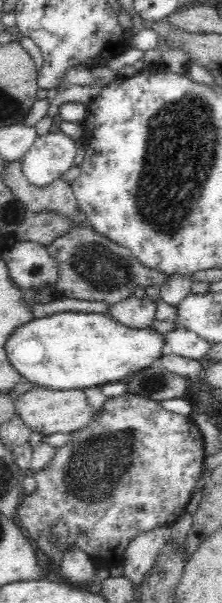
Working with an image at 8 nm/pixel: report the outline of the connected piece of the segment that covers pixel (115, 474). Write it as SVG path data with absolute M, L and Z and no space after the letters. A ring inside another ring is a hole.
M127 390L116 397L107 397L103 402L101 409L92 414L91 420L79 430L70 433L68 442L54 450L51 460L40 471L33 474L35 479L35 490L22 497L18 506L17 522L20 529L25 533L27 539L37 544L39 553L43 554L53 570L57 570L62 564L64 555L70 549L81 549L87 557L93 562L99 563L101 567L109 570L114 567L124 566L127 549L133 543L133 540L143 534L151 532L155 528L171 527L177 518L181 518L191 502L193 490L197 482L202 478L204 470L205 449L204 440L202 439L199 427L188 415L182 415L163 409L159 402L135 395ZM47 537L58 538L57 546L53 542L47 541Z

